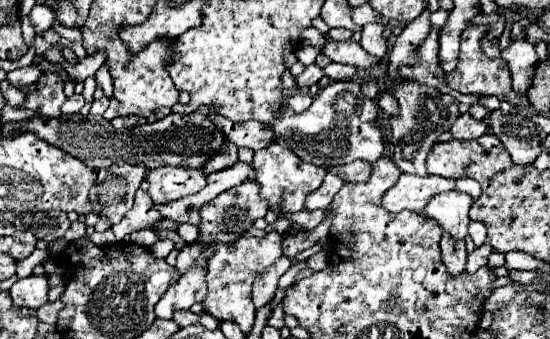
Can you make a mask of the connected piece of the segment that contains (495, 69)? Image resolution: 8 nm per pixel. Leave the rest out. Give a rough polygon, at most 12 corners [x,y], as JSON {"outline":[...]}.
{"outline":[[486,25],[462,33],[458,67],[444,83],[458,93],[496,95],[528,105],[512,89],[504,59],[488,59],[480,47]]}

